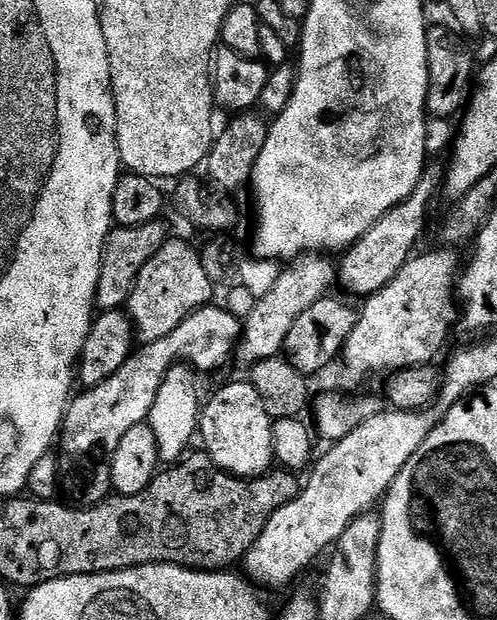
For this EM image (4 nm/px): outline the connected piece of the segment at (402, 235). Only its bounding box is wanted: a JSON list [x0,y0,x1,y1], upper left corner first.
[336,165,445,298]

